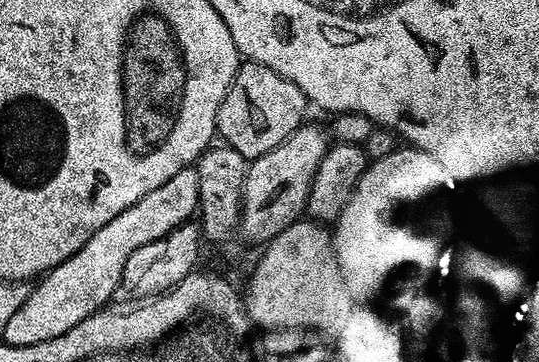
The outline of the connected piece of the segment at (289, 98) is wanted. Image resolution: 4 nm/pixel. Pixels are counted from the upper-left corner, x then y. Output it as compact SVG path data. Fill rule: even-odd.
M244 61L236 70L226 97L222 97L222 105L218 105L216 135L224 138L221 140L227 146L242 153L246 161L251 161L286 141L286 137L305 122L307 111L310 111L309 101L294 81L274 73L274 69L266 65Z

